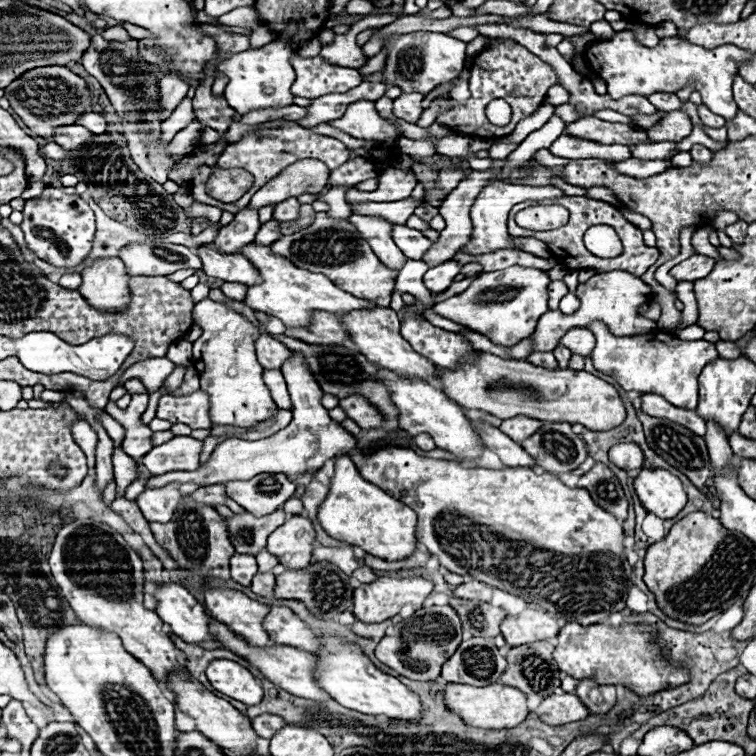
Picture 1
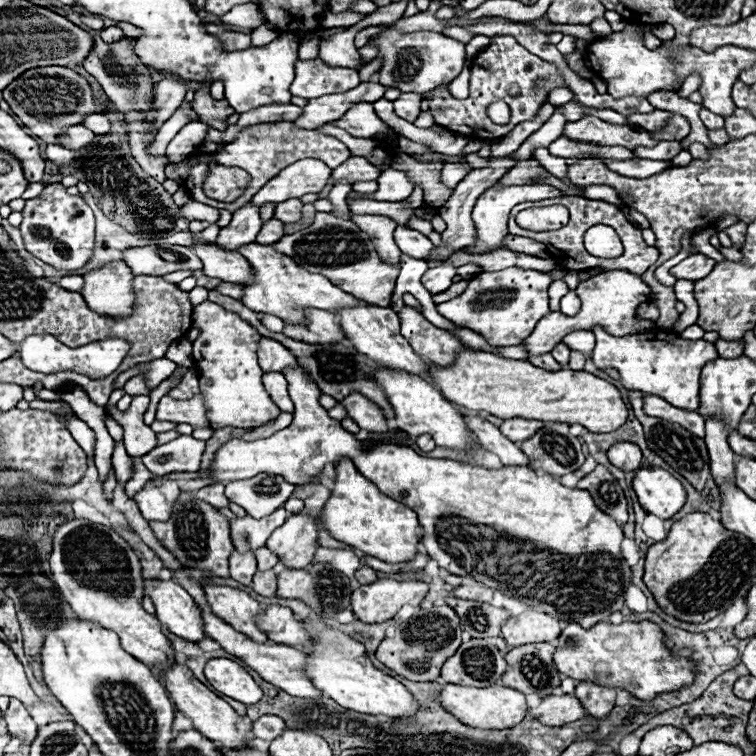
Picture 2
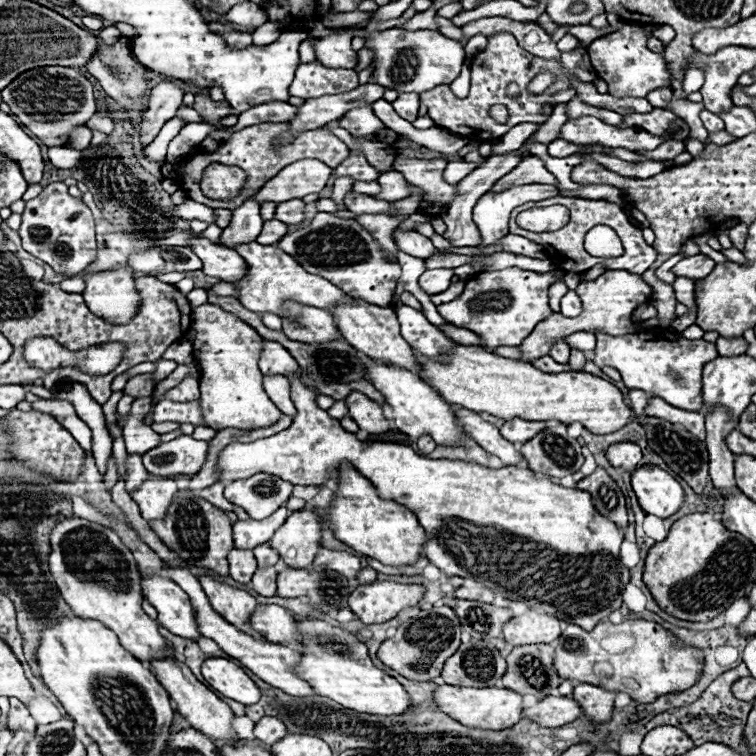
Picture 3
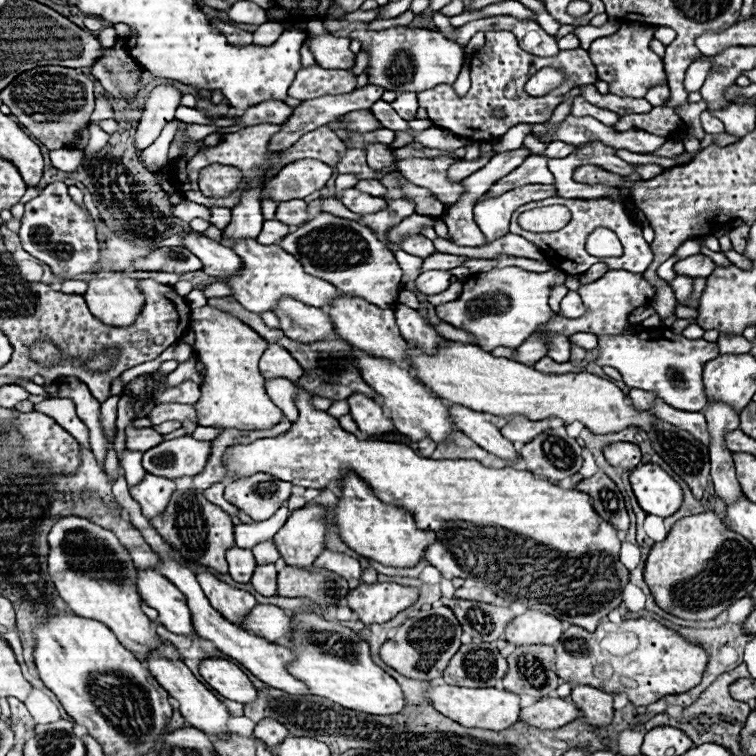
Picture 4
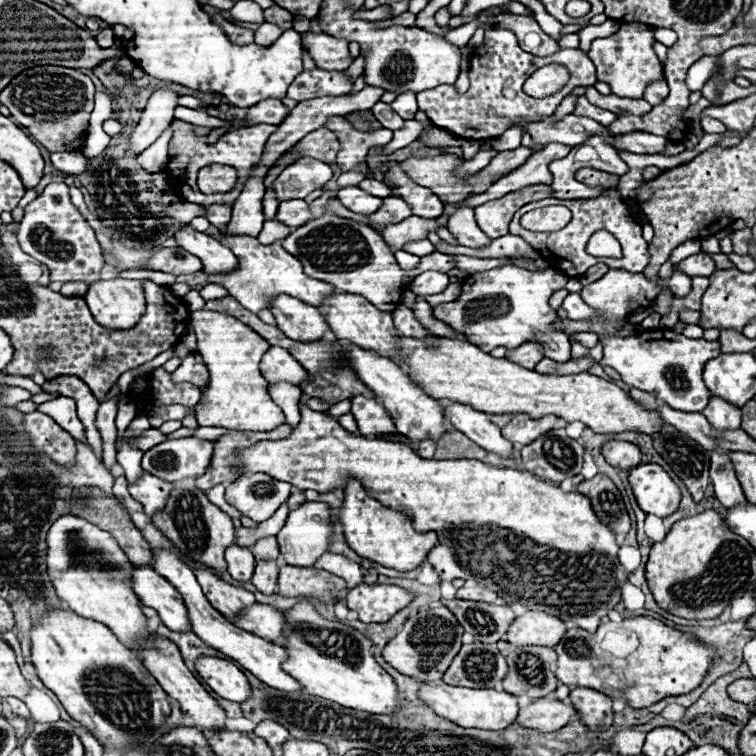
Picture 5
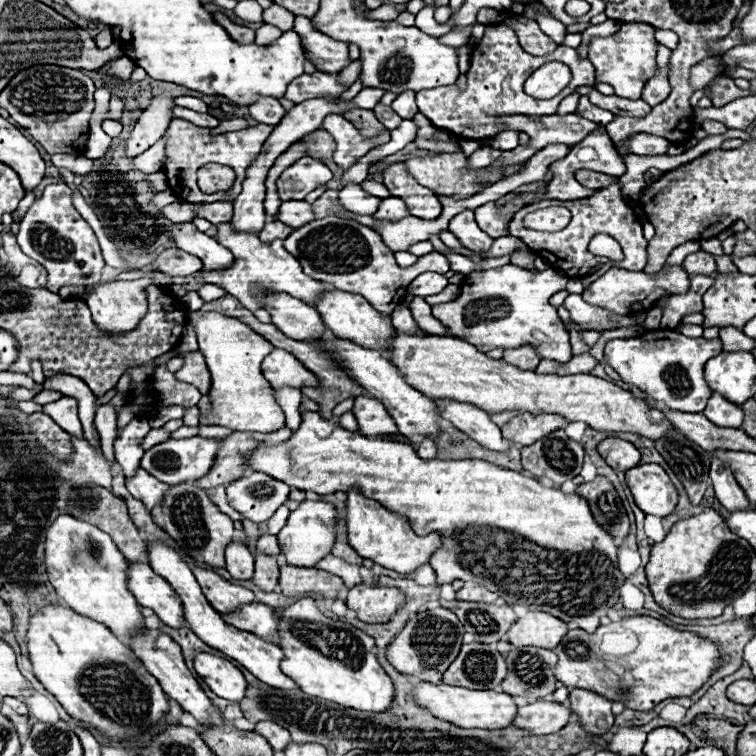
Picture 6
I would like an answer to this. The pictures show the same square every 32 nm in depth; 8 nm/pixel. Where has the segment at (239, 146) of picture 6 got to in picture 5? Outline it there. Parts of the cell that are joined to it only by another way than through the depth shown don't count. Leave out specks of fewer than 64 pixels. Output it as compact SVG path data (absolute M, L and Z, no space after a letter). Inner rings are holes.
M174 120L172 124L174 124L174 136L170 140L170 150L174 150L174 156L166 164L168 180L170 180L170 184L178 190L178 194L186 202L196 202L196 204L202 204L202 206L212 206L212 204L232 206L236 202L238 194L244 188L242 184L250 178L250 170L256 164L260 164L262 152L264 152L264 146L266 146L270 134L274 134L278 130L278 126L266 126L266 124L246 126L246 128L240 128L236 132L228 132L228 134L220 136L216 144L206 144L206 136L194 136L192 134L192 124L182 122L182 120ZM208 164L228 164L228 166L234 166L238 170L238 176L240 176L236 188L232 192L228 192L228 194L212 194L212 196L202 194L198 190L198 186L196 186L196 174L198 174L200 168L204 168Z

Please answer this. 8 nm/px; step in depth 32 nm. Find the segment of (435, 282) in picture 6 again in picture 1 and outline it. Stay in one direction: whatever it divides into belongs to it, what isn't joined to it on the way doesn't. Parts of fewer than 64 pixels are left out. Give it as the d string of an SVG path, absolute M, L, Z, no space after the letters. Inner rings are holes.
M448 260L440 266L434 266L430 268L426 274L424 274L424 284L430 292L444 292L452 282L454 278L460 274L460 264L454 262L454 260Z

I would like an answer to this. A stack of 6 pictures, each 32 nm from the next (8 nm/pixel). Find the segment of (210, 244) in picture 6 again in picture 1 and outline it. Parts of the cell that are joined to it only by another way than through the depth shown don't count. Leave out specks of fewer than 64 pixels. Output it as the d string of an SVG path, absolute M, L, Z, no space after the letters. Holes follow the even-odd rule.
M200 246L198 256L202 260L202 270L208 276L220 278L224 282L242 282L246 286L254 286L262 282L254 264L242 254L222 254L214 248Z

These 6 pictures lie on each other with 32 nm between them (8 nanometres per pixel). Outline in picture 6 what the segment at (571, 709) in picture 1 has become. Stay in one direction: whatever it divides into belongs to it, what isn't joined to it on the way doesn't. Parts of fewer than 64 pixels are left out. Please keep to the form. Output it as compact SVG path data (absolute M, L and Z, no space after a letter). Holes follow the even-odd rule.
M536 700L534 704L518 708L514 726L530 730L534 734L552 734L564 728L572 718L572 710L560 702Z

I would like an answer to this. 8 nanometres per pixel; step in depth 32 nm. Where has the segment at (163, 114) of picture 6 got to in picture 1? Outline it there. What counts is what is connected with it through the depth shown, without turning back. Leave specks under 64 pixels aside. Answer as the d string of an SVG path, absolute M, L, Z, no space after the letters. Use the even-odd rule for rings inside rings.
M164 74L160 80L160 106L164 106L164 118L170 116L170 112L182 102L182 98L188 94L188 80L180 74Z

